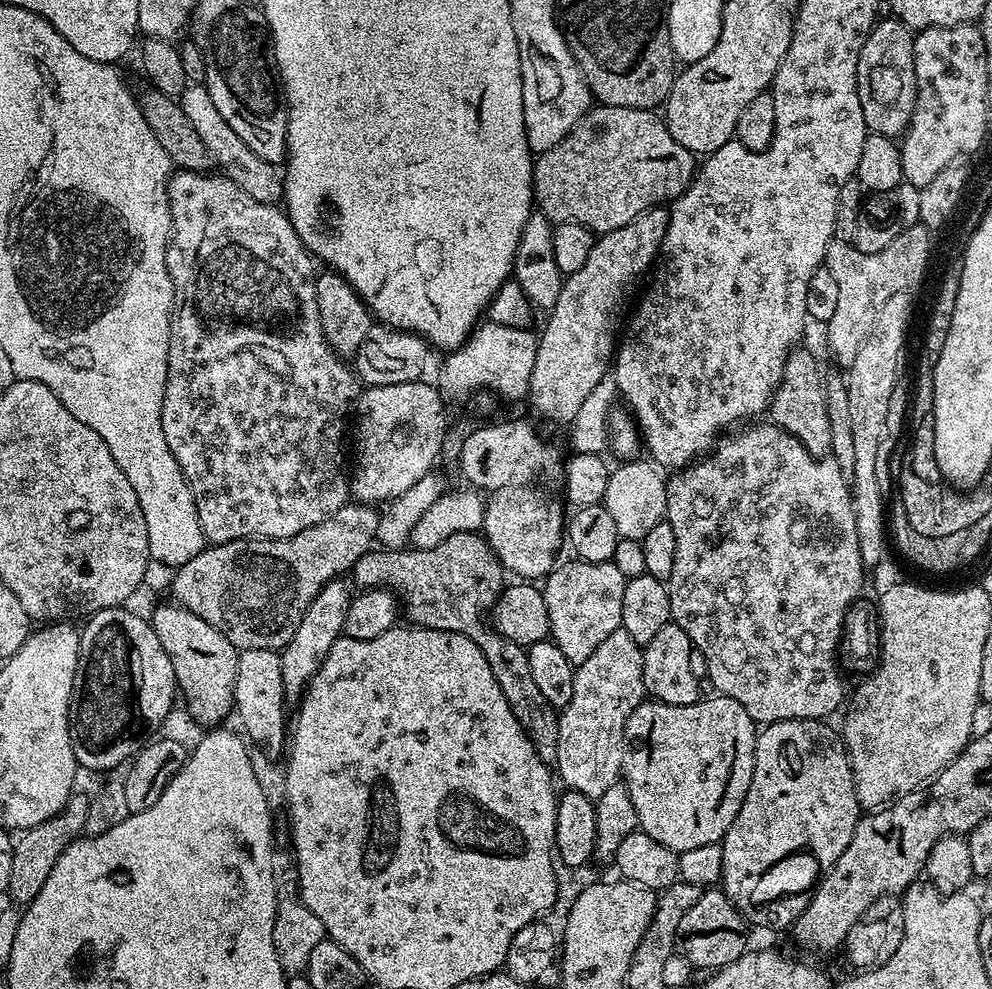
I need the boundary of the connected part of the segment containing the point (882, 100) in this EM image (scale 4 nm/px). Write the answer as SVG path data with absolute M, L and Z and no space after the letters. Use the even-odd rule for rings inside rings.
M877 19L858 58L858 98L862 102L862 114L869 133L900 138L916 108L916 75L912 49L914 36L902 21L884 19Z

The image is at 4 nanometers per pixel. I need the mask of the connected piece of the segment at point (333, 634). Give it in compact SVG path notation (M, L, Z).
M337 578L322 586L322 590L318 590L310 606L306 606L306 614L302 614L302 622L298 622L298 630L294 630L290 642L279 649L285 701L299 701L308 683L314 678L318 666L322 666L330 646L334 646L334 642L340 639L353 595L353 585L347 579Z

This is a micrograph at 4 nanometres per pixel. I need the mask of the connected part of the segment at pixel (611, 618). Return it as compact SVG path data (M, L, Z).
M575 558L569 561L569 564L561 563L548 573L542 591L546 598L548 635L558 650L566 654L570 663L578 666L586 662L586 658L590 658L590 654L594 654L594 650L598 650L598 646L614 634L614 630L620 628L626 581L611 560L597 564Z

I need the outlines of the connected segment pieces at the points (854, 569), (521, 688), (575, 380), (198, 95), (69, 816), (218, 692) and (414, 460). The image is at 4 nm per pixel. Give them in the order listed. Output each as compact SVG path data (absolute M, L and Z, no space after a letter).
M764 422L749 423L736 430L741 432L733 431L728 434L733 436L725 435L717 439L712 451L703 459L689 464L687 468L673 471L667 477L666 519L674 530L674 570L666 582L670 598L671 623L686 630L693 649L698 653L699 659L700 656L704 659L704 664L708 667L708 680L716 687L713 689L721 696L734 698L734 702L738 702L738 706L742 706L742 710L746 710L746 714L750 714L750 718L755 720L757 725L777 724L779 720L824 720L846 700L844 680L840 677L842 668L838 663L838 649L844 628L844 616L861 595L860 583L866 575L862 556L858 550L858 528L854 526L850 482L842 474L836 460L812 456L806 450L806 446L798 442L798 438L794 438L777 424L760 423Z
M479 531L450 534L429 549L408 546L403 550L367 552L358 558L350 580L360 590L386 588L395 593L402 601L402 612L408 615L409 625L457 632L474 641L478 650L486 654L486 662L490 662L490 670L494 670L494 679L502 694L506 694L506 702L510 702L510 710L514 710L518 726L526 730L526 738L530 738L538 758L542 758L544 764L555 765L560 721L557 709L548 705L546 698L542 698L542 690L534 683L527 651L521 644L498 634L486 619L506 587L506 573Z
M664 206L651 208L634 222L618 230L603 233L597 239L596 245L592 247L590 258L586 258L582 270L565 279L562 294L558 294L558 302L554 302L550 310L549 316L552 317L545 322L544 333L539 333L537 358L530 376L526 400L536 407L538 415L545 416L556 424L571 425L582 402L589 397L594 386L602 381L603 376L610 372L610 365L613 363L614 353L618 347L618 333L622 328L622 321L657 259L660 243L667 229L668 208Z
M192 82L178 99L187 120L198 133L198 138L202 138L202 146L210 150L215 167L227 176L230 182L234 182L238 190L246 190L246 194L250 194L254 202L279 205L284 198L284 177L281 169L277 165L266 162L266 158L258 158L258 154L254 154L254 150L250 150L250 146L246 146L246 142L242 142L238 134L234 134L232 127L214 107L210 90L204 87L203 83Z
M73 794L57 816L52 816L33 828L25 828L15 837L7 895L13 896L20 906L27 906L38 894L38 890L42 890L46 878L50 878L50 870L54 870L54 862L58 862L66 845L72 843L85 831L88 822L88 801L87 795Z
M175 602L160 604L150 615L150 623L154 634L158 634L158 642L162 642L162 650L166 650L166 658L170 658L170 666L174 666L174 678L181 697L188 699L188 712L204 726L220 726L225 723L228 712L233 711L233 692L235 690L236 657L238 650L214 626L202 622L198 614L190 614L190 610L181 608Z
M415 382L388 386L374 385L372 387L365 387L360 395L357 396L354 405L354 424L356 420L356 469L351 469L350 472L350 492L359 503L373 506L383 505L389 500L406 494L406 490L410 490L410 486L414 486L418 482L418 478L422 478L427 472L431 472L433 468L437 467L438 461L442 456L441 452L443 450L444 438L450 429L450 423L448 423L447 414L444 413L444 406L446 406L445 398L440 395L439 391L437 391L433 385L431 388L430 385L424 383L425 382Z

